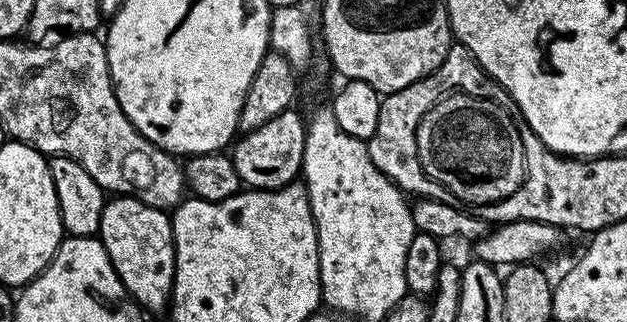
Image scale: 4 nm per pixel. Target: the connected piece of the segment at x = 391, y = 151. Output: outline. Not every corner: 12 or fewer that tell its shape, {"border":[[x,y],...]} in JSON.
{"border":[[451,42],[431,75],[382,95],[372,165],[407,196],[435,198],[417,127],[457,92],[510,95]]}

